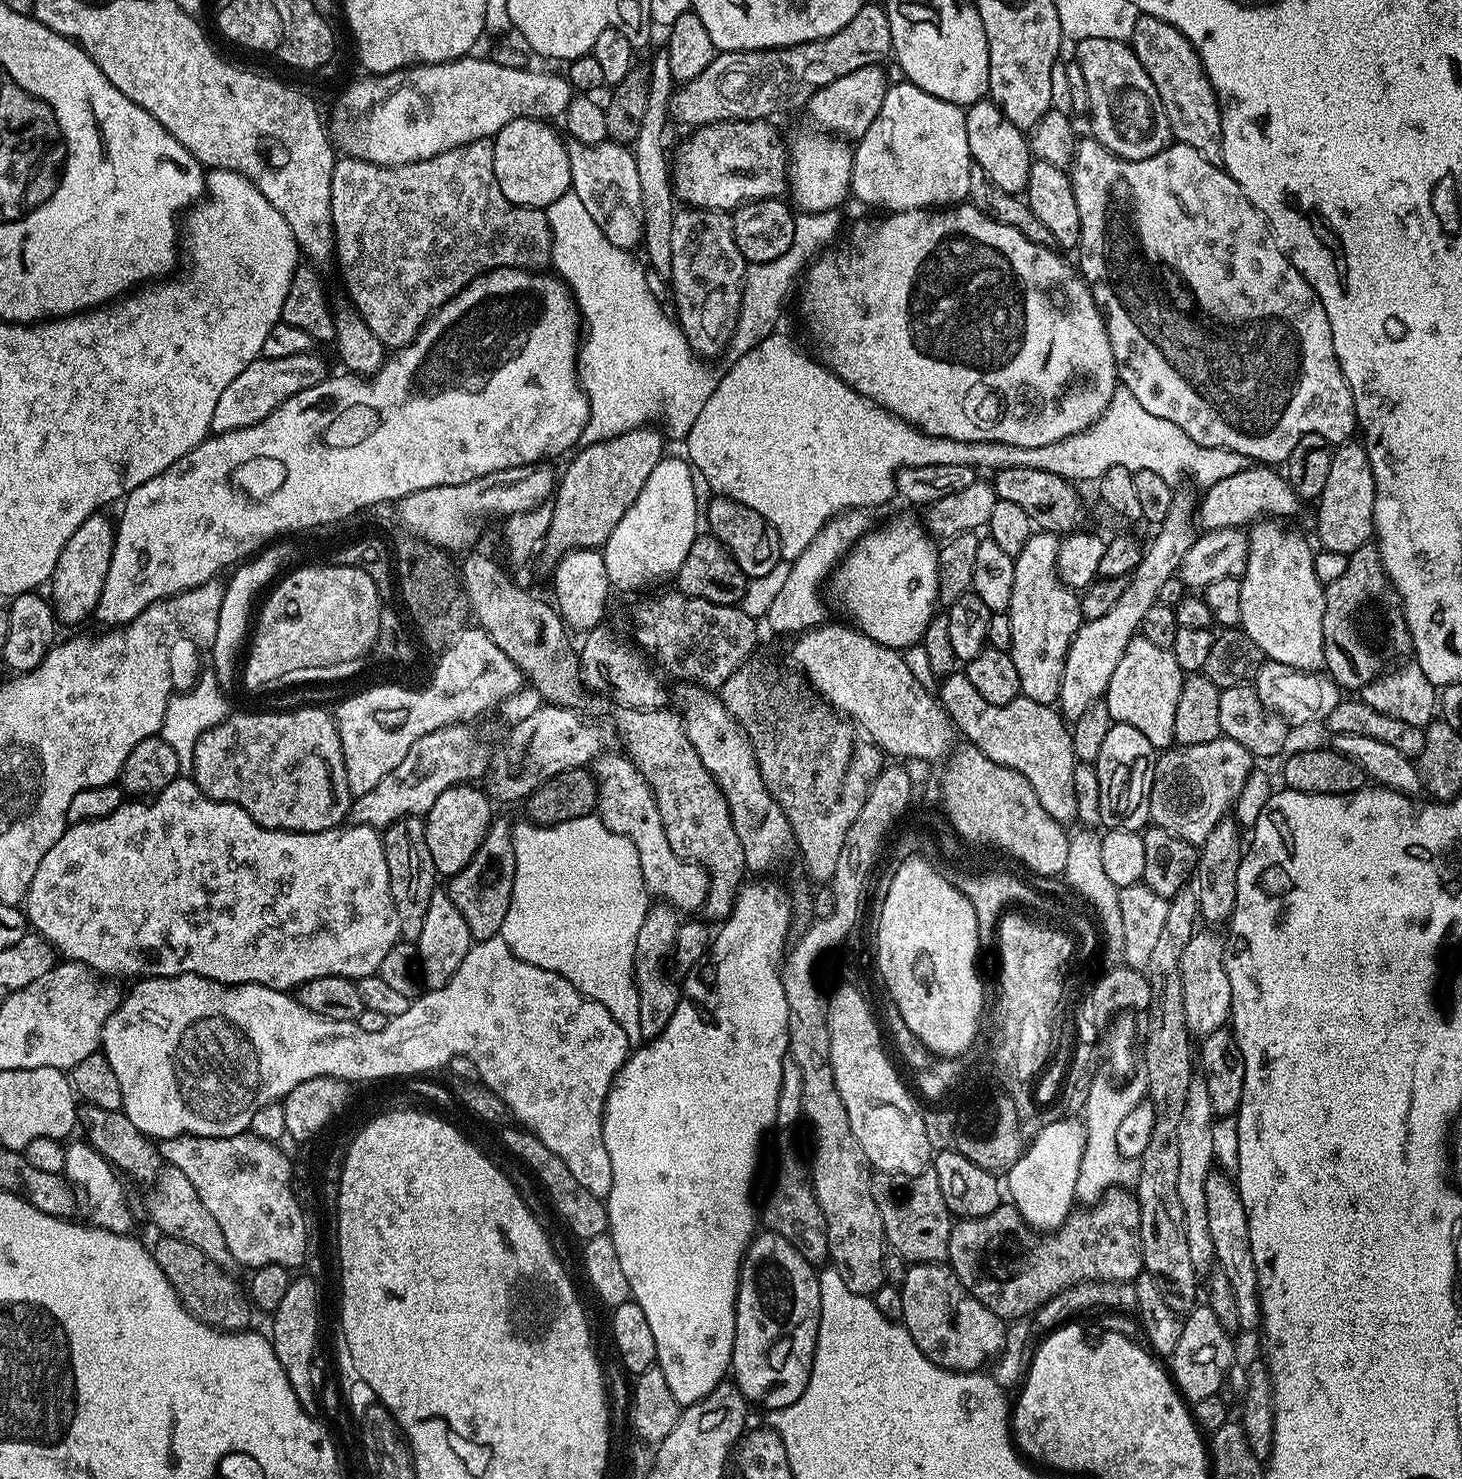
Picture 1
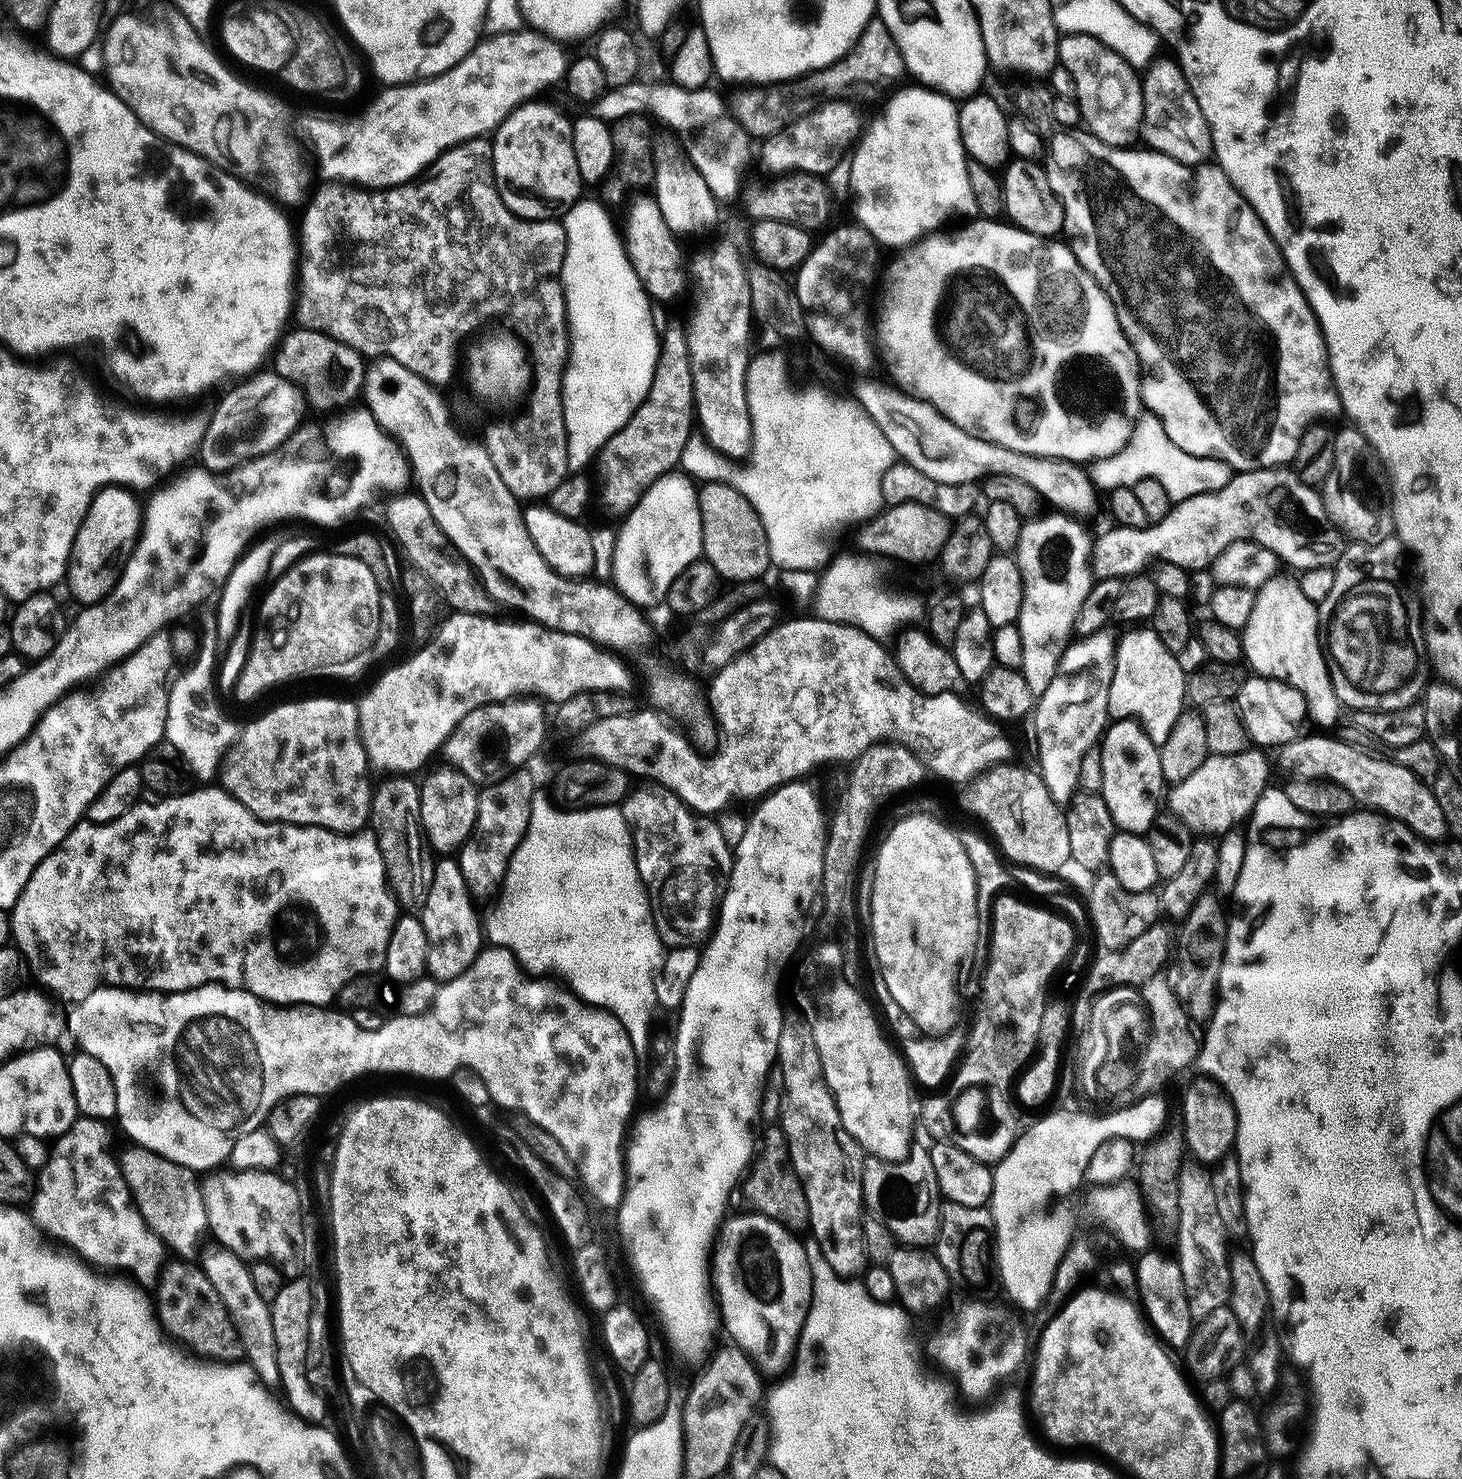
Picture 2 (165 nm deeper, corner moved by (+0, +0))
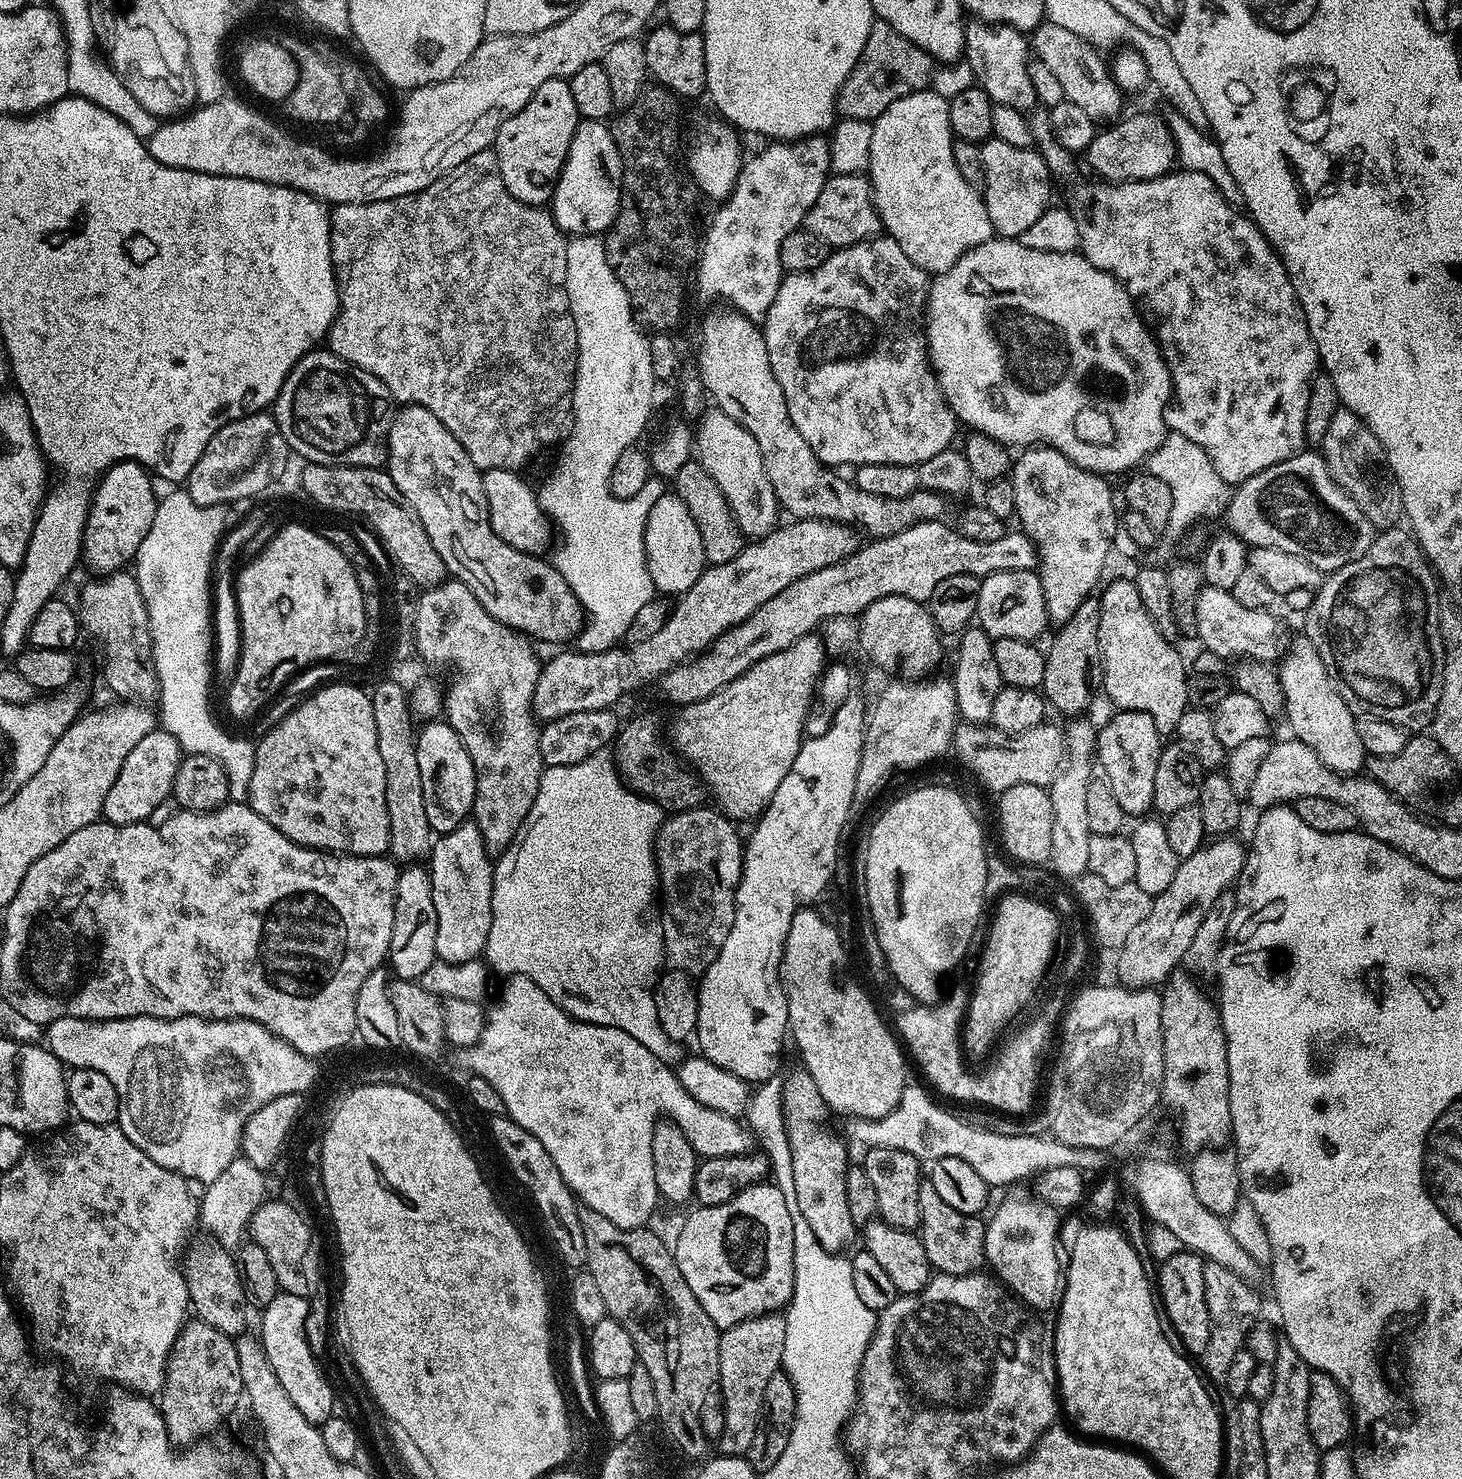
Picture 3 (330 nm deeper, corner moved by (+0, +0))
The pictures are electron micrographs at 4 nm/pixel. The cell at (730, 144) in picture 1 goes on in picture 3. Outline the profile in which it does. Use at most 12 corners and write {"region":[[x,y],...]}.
{"region":[[864,174],[829,175],[803,227],[833,249],[881,231]]}

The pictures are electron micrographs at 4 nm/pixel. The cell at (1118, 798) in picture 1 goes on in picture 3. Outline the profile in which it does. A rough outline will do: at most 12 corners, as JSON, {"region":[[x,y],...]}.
{"region":[[1150,714],[1099,725],[1095,759],[1125,817],[1152,808],[1162,737]]}

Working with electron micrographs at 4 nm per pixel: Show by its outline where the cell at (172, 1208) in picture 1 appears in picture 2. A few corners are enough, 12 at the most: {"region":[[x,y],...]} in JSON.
{"region":[[216,1246],[202,1263],[261,1385],[279,1385],[269,1301],[252,1269]]}

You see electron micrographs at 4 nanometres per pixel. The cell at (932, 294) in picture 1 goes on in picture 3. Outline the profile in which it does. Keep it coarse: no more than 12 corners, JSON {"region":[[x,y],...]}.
{"region":[[993,238],[929,283],[961,425],[1097,474],[1163,444],[1124,285]]}

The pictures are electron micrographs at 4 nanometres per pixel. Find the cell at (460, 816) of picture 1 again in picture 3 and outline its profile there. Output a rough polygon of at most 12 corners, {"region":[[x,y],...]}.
{"region":[[443,719],[416,737],[433,833],[465,823],[476,771]]}

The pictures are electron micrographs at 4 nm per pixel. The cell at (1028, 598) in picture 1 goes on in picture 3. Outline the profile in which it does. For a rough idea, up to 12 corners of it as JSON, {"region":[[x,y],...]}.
{"region":[[1028,446],[1010,473],[1059,626],[1100,584],[1118,521],[1103,475]]}

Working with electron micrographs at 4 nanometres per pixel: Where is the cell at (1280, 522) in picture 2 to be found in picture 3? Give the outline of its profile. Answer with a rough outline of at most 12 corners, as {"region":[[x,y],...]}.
{"region":[[1301,450],[1235,485],[1227,527],[1327,574],[1374,529]]}

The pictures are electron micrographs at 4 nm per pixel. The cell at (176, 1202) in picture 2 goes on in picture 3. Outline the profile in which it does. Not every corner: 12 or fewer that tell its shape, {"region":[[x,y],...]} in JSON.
{"region":[[207,1243],[182,1262],[197,1319],[235,1338],[247,1300],[235,1257]]}

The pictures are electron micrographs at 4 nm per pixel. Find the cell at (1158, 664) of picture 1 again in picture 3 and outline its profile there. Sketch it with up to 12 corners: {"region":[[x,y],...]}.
{"region":[[1135,579],[1098,599],[1104,692],[1171,737],[1186,660]]}

